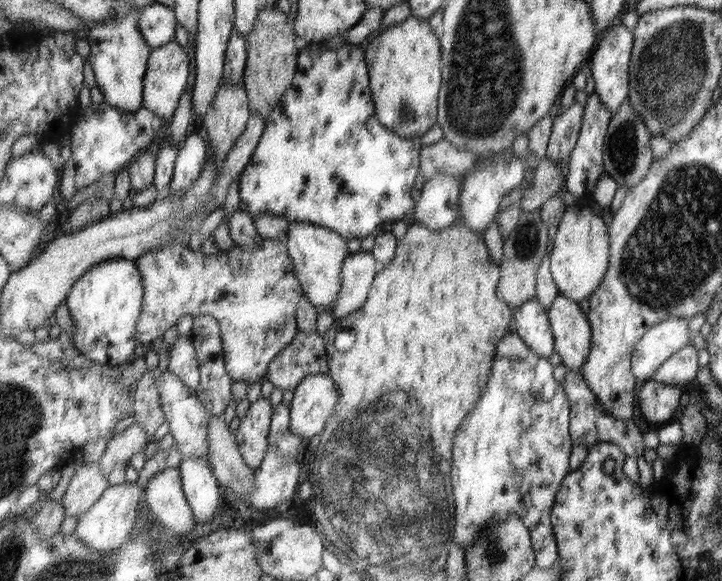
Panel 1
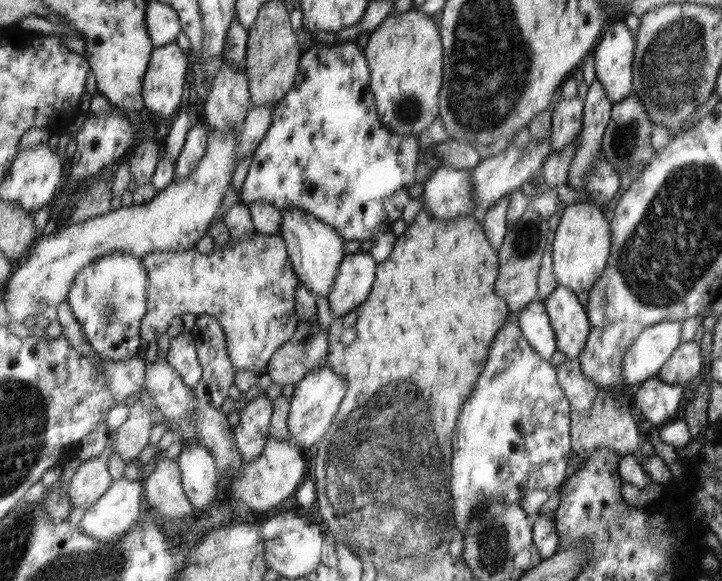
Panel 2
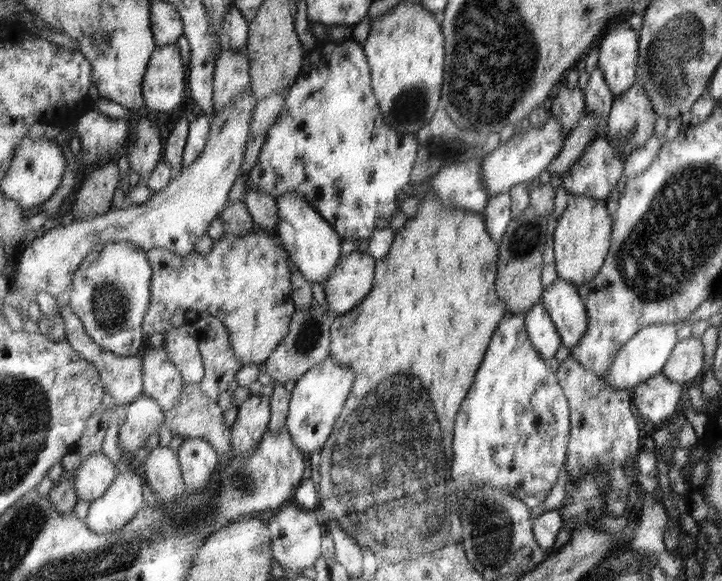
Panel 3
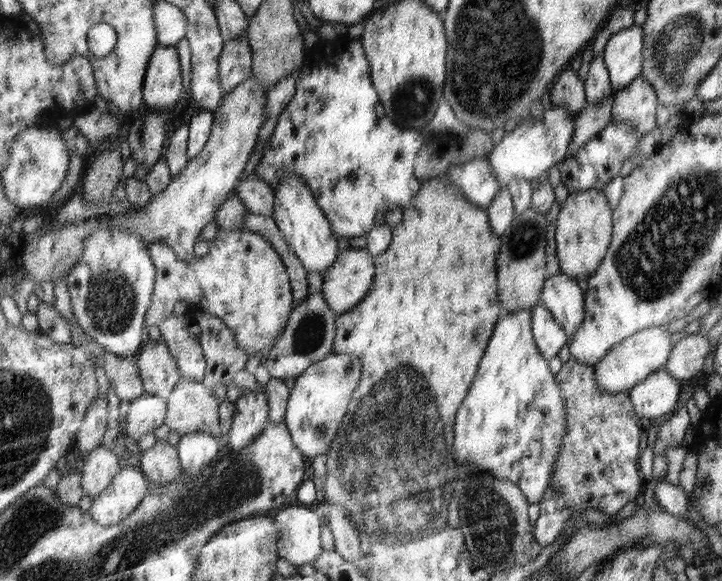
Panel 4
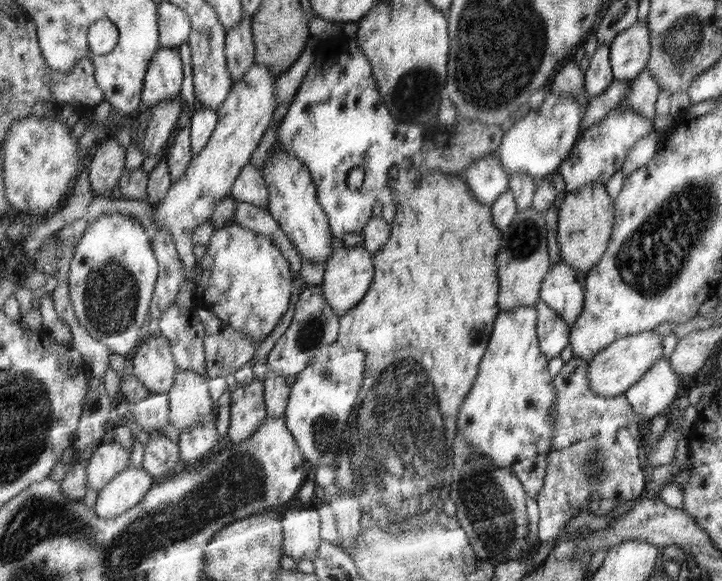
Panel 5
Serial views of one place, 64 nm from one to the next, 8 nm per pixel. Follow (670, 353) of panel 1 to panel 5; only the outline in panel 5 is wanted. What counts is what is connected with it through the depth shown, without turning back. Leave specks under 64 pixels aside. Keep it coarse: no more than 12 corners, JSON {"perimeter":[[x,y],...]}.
{"perimeter":[[653,331],[620,338],[588,362],[599,396],[623,395],[663,355]]}

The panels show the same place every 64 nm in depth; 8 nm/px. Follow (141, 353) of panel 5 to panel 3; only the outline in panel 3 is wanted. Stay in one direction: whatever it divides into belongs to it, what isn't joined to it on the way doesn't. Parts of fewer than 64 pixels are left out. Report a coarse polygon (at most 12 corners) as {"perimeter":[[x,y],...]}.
{"perimeter":[[166,348],[141,357],[144,394],[167,414],[183,393],[181,370]]}

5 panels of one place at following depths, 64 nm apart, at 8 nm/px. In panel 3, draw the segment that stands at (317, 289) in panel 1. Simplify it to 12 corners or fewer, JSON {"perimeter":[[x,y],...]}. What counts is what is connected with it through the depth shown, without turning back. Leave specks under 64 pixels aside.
{"perimeter":[[295,189],[279,197],[277,231],[311,283],[342,259],[334,225]]}

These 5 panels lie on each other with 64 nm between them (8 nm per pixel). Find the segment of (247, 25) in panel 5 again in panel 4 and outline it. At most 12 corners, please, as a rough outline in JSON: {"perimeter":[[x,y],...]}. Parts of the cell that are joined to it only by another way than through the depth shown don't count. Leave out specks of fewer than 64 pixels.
{"perimeter":[[248,33],[225,41],[219,73],[223,96],[253,71]]}

